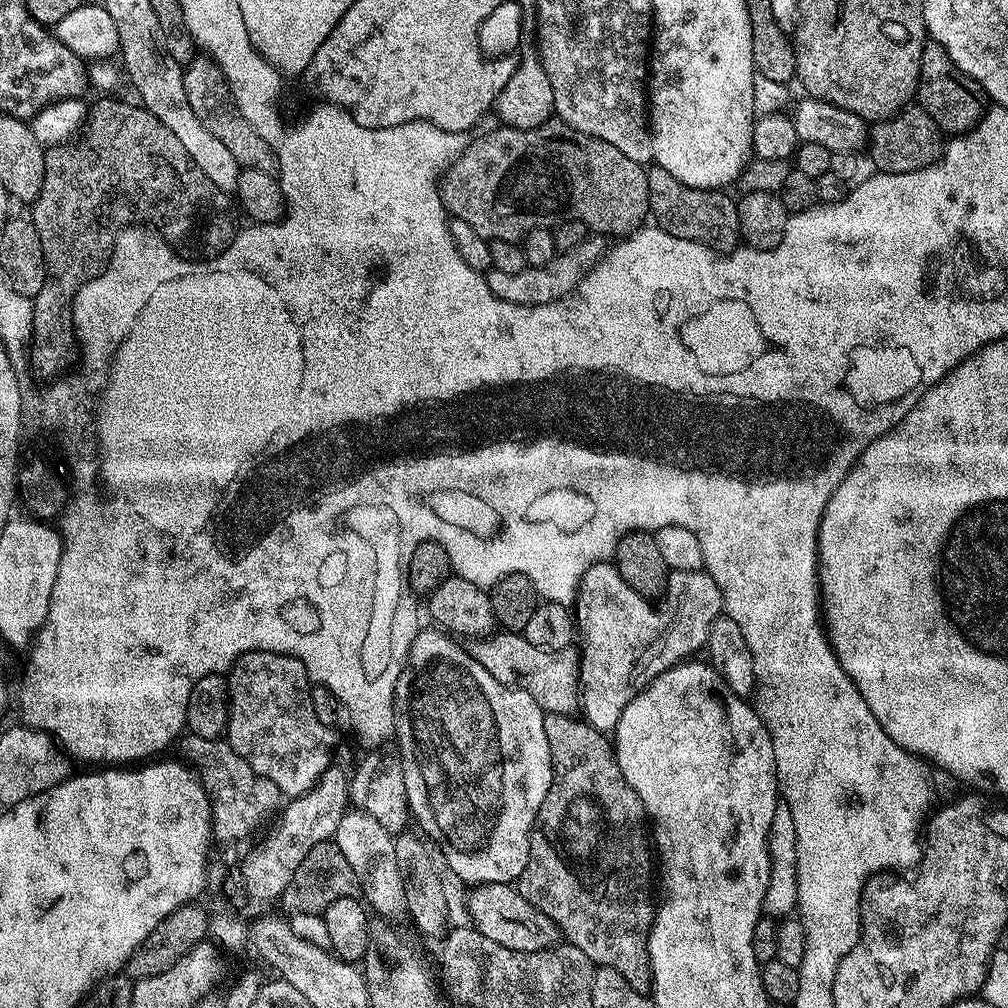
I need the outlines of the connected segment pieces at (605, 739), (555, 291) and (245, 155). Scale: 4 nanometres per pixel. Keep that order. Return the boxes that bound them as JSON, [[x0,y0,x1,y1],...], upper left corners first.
[[518,712,654,992],[486,234,606,308],[184,55,277,173]]

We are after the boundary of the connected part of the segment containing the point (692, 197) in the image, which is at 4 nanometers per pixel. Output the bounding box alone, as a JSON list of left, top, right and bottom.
[647,163,741,254]

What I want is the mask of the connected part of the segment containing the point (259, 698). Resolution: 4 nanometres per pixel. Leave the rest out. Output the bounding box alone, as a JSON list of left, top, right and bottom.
[226,652,336,797]

